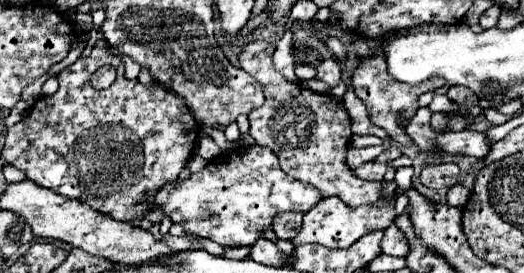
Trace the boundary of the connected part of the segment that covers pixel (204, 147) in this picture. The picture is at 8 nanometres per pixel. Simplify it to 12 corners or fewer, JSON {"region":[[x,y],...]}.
{"region":[[209,137],[199,139],[195,153],[203,159],[215,159],[221,151]]}

